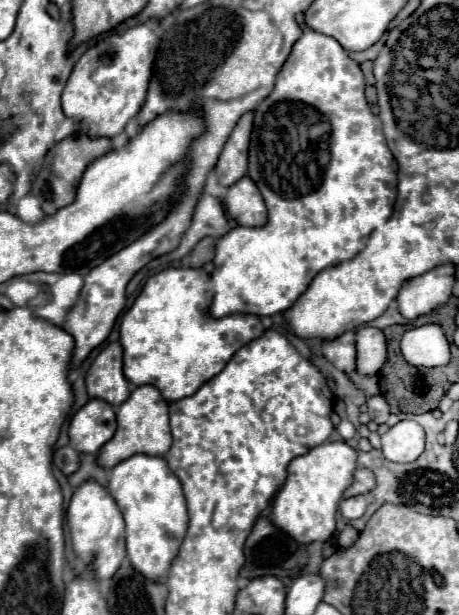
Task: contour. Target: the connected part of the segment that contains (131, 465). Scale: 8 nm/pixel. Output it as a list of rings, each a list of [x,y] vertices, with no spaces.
[[[136,454],[110,470],[108,492],[124,514],[128,560],[138,572],[142,572],[142,576],[164,582],[188,528],[186,500],[178,478],[172,474],[164,458]]]

